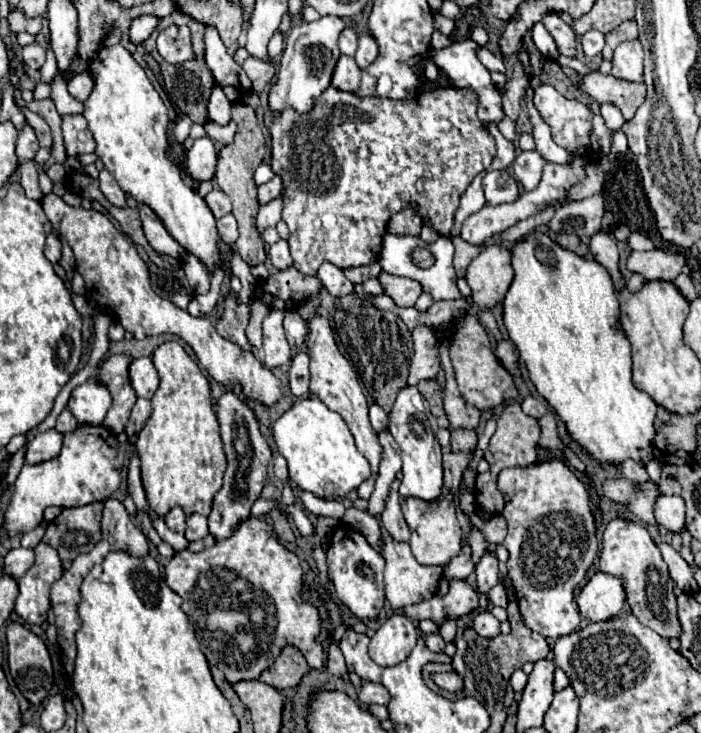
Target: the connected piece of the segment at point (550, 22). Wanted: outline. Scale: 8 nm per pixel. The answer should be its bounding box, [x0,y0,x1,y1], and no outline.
[541,12,577,56]

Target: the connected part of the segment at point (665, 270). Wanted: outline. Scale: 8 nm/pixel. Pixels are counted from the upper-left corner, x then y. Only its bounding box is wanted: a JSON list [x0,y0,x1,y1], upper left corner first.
[627,250,683,280]

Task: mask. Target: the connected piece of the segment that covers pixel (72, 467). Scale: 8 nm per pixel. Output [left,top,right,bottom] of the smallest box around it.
[3,426,125,536]

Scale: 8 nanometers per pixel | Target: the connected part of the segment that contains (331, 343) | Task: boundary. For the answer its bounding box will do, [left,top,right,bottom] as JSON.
[307,316,381,498]

